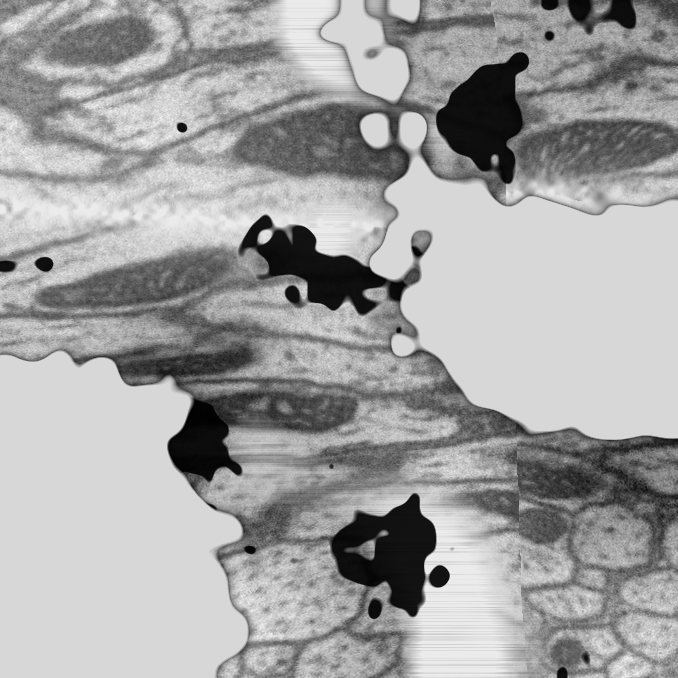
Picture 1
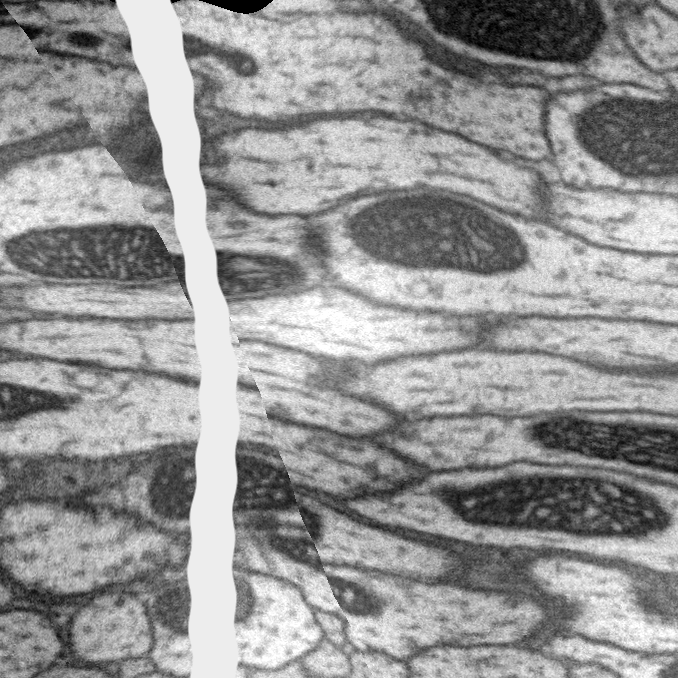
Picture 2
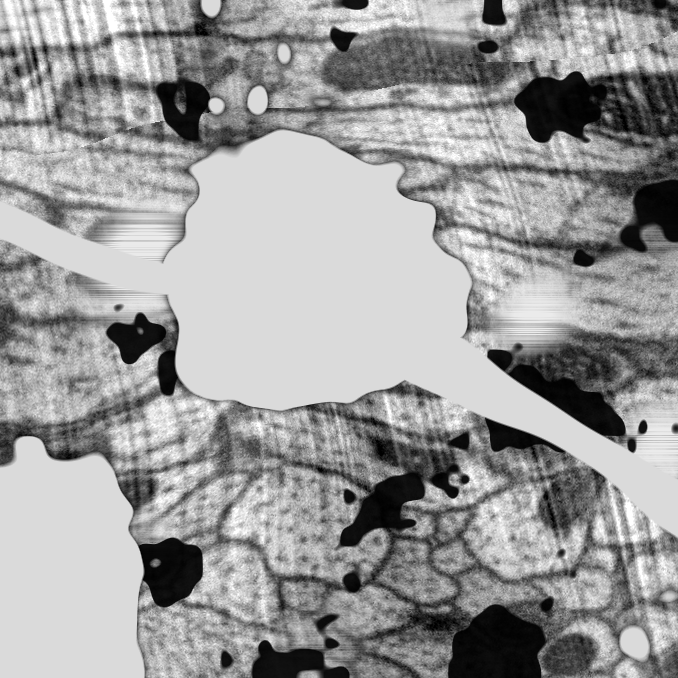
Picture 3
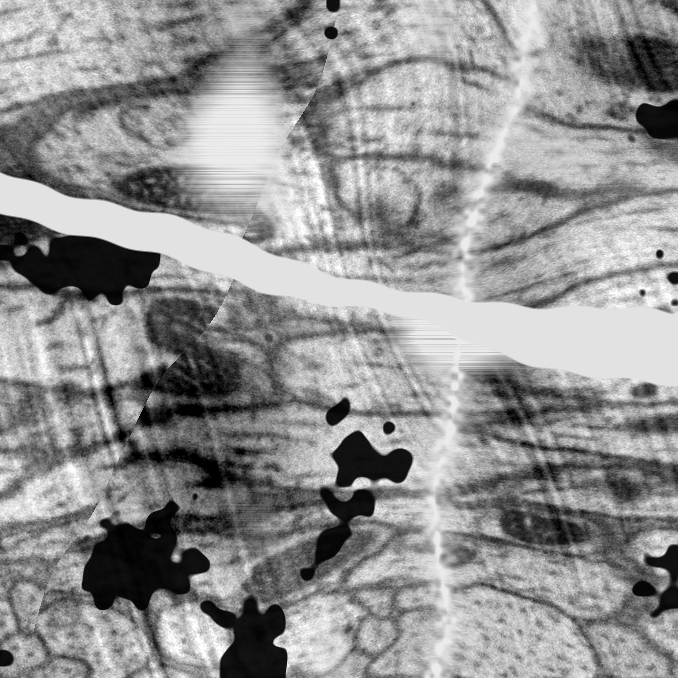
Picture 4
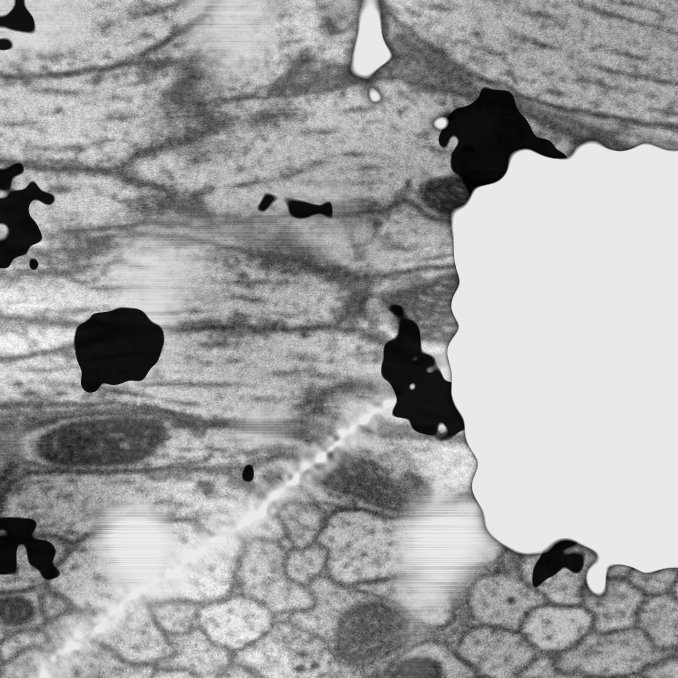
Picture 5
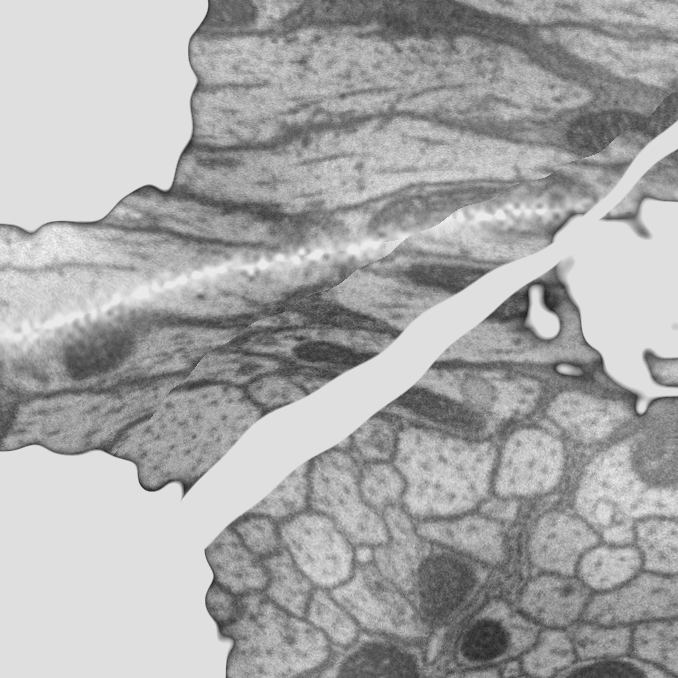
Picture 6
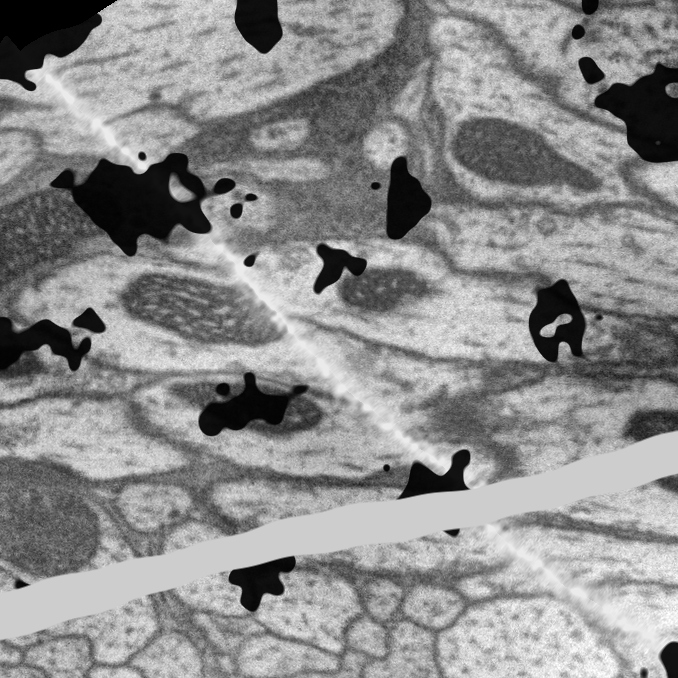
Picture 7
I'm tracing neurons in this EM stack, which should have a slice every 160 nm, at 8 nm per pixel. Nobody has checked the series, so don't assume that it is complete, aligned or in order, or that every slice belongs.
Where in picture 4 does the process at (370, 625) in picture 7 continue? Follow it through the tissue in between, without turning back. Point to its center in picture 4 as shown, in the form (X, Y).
(375, 637)

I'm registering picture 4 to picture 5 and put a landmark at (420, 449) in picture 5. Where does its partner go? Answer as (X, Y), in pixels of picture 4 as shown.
(273, 537)

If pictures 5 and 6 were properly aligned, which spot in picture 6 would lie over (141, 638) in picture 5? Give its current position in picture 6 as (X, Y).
(243, 563)

